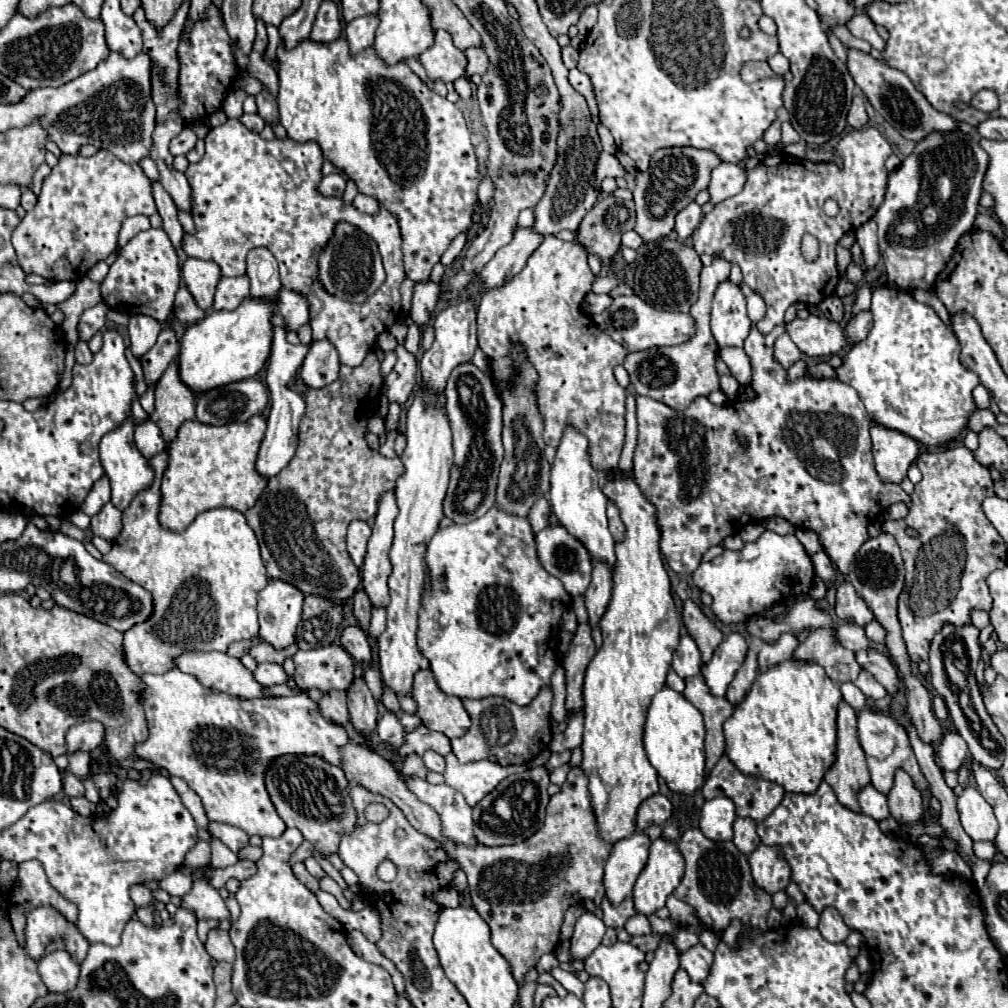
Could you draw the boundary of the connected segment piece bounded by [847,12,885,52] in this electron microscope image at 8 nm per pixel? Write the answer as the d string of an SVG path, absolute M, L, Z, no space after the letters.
M865 12L855 14L855 16L849 20L847 28L849 28L849 32L851 32L855 38L861 38L861 40L869 42L875 50L879 50L879 52L885 50L885 40L875 32L875 24L871 22L871 18L869 18Z

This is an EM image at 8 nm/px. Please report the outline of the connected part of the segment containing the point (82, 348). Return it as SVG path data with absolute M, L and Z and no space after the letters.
M83 340L77 342L77 346L75 346L75 360L79 364L89 364L89 360L93 360L93 354L91 354L87 342L83 342Z

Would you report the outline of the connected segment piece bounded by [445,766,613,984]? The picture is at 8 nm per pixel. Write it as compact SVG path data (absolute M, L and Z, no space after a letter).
M577 766L571 768L567 774L567 780L563 782L561 790L551 796L547 804L547 818L539 832L535 832L531 838L523 840L521 844L513 846L477 846L477 848L465 848L445 842L445 850L459 860L463 872L469 878L469 894L473 898L473 904L479 912L479 916L491 926L491 942L499 950L499 954L511 964L513 976L519 984L523 984L523 976L527 970L535 968L537 960L553 952L559 944L559 928L563 924L563 912L579 904L583 900L595 900L595 904L601 904L601 898L605 896L603 886L603 866L609 858L609 852L613 850L611 842L605 842L599 834L597 818L591 808L591 796L589 796L589 780L587 774Z

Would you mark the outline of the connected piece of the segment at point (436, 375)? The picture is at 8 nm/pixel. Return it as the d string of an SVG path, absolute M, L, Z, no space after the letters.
M473 298L447 304L443 310L439 310L433 318L433 328L435 328L435 342L431 350L427 350L421 358L421 370L425 380L429 380L429 388L445 388L445 382L451 374L451 370L457 364L471 362L475 350L477 350L477 308Z

